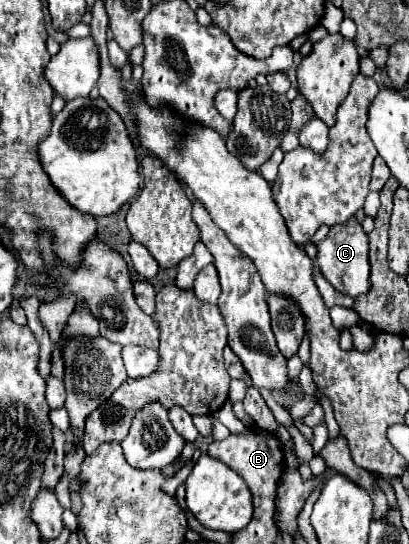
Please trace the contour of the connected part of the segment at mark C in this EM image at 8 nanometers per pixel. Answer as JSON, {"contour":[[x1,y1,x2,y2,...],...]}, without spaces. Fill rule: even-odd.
{"contour":[[351,218,345,226,333,226,323,242,317,244,319,254,317,254,317,266,321,274,327,278,327,282,339,290,345,296,357,298,361,294,367,294,371,288,369,282,369,242,367,234,363,232,361,224]]}

